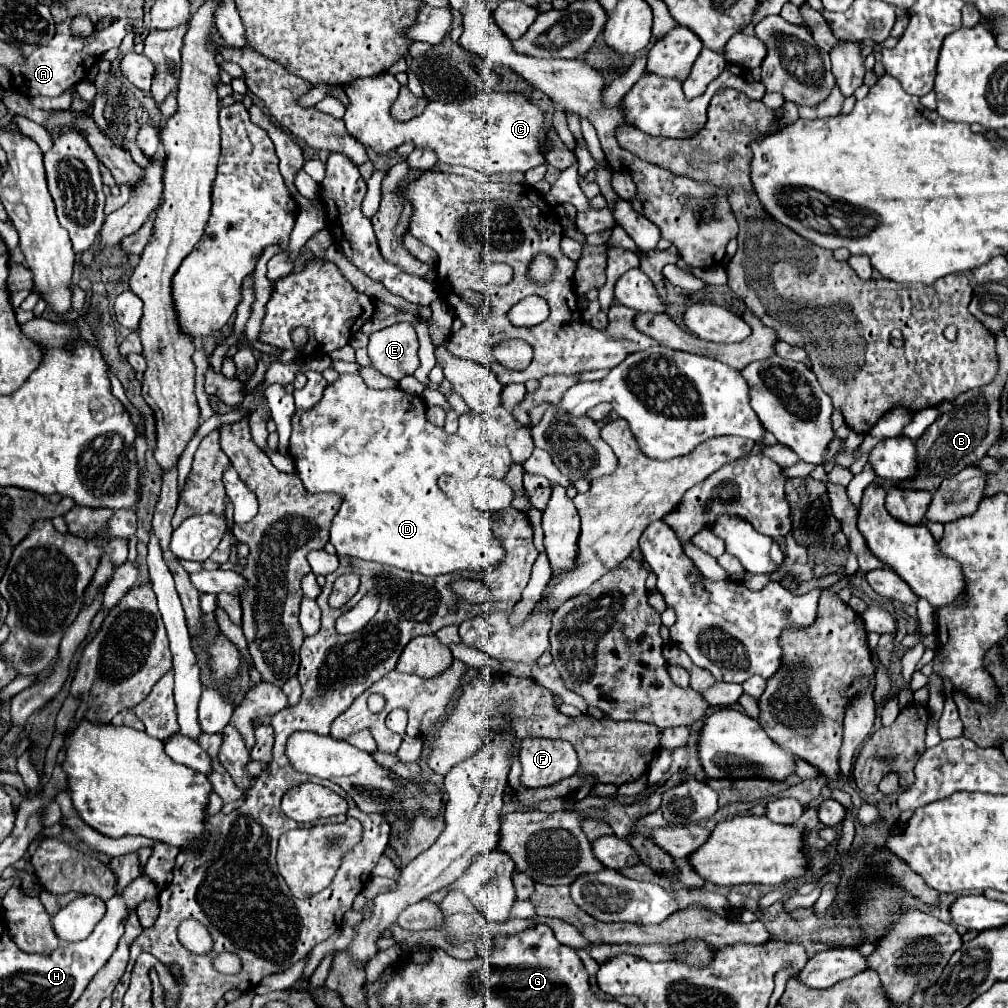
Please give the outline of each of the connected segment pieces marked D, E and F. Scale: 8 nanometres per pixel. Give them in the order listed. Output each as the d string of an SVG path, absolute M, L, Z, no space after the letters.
M340 375L336 383L326 387L320 403L294 413L289 453L308 493L336 493L342 497L330 535L338 555L352 555L432 577L456 571L494 571L504 549L490 521L480 513L458 509L438 487L440 475L454 477L470 467L468 457L458 447L464 445L456 435L448 435L444 427L436 427L426 419L426 405L420 395L416 405L416 395L398 387L376 391L360 375Z
M394 323L372 333L368 343L368 357L380 373L396 381L406 375L412 375L420 367L414 325Z
M526 737L520 749L524 787L548 787L564 777L572 777L578 769L576 749L562 739Z

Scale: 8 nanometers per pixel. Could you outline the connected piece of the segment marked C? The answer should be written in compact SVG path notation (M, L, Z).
M390 73L356 79L342 85L348 95L344 123L348 135L372 147L376 153L390 153L402 143L432 149L440 163L464 165L478 169L484 175L528 171L544 161L542 151L548 147L546 129L542 129L544 111L528 101L526 95L516 91L486 91L462 103L436 103L432 101L422 115L410 121L392 117L392 105L398 99L400 83Z

